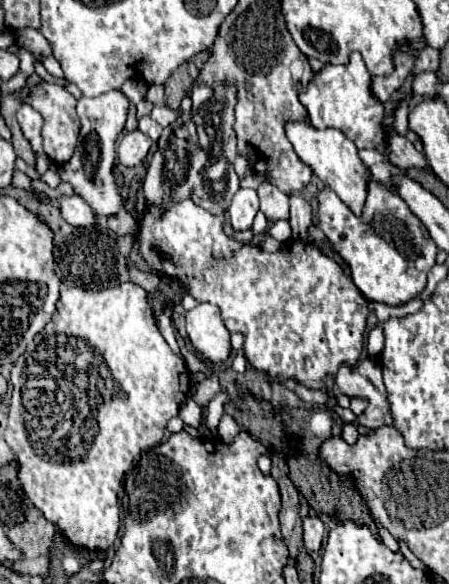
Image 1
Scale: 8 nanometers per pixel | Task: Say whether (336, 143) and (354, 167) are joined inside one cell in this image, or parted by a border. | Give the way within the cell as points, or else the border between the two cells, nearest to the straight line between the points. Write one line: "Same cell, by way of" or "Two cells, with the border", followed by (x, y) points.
Same cell, by way of (337, 162)

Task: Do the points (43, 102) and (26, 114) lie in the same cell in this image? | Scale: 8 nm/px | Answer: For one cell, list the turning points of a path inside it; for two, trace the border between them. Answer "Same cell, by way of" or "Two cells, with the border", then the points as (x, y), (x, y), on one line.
Two cells, with the border (25, 102), (31, 105), (31, 107), (34, 107), (43, 116), (44, 125), (41, 133), (42, 146), (43, 151), (45, 151), (47, 156)

